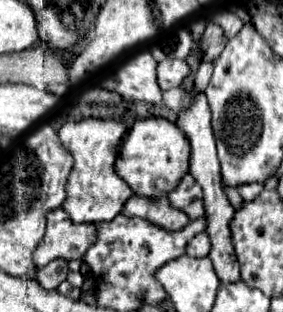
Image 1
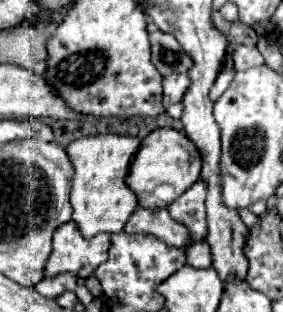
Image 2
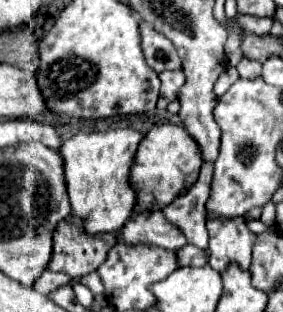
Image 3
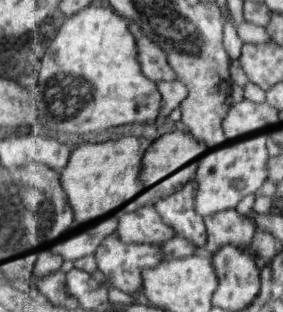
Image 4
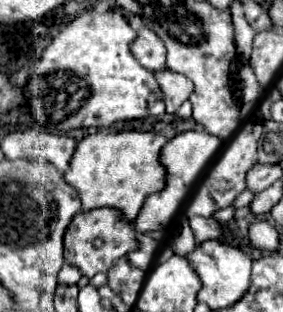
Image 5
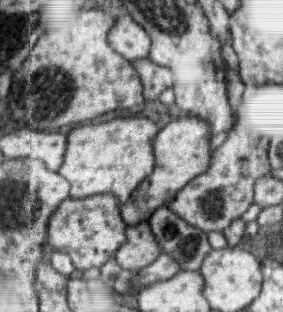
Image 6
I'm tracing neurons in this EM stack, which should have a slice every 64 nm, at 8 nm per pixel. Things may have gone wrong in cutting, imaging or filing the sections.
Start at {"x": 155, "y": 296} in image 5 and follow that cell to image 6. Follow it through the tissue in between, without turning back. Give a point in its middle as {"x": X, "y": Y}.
{"x": 178, "y": 305}

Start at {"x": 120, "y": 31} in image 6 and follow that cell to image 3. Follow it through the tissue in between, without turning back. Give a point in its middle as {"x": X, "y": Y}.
{"x": 160, "y": 54}

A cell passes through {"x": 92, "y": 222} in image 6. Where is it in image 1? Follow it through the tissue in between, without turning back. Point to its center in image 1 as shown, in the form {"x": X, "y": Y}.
{"x": 64, "y": 240}

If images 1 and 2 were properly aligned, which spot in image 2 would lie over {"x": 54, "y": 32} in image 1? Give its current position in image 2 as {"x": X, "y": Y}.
{"x": 41, "y": 8}

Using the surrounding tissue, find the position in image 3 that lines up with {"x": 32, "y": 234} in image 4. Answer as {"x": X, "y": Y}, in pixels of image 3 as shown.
{"x": 27, "y": 221}

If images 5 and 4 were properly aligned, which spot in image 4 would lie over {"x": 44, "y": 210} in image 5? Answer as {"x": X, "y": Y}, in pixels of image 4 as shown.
{"x": 36, "y": 217}

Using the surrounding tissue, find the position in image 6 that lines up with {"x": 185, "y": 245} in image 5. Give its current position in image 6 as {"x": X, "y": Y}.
{"x": 203, "y": 256}

